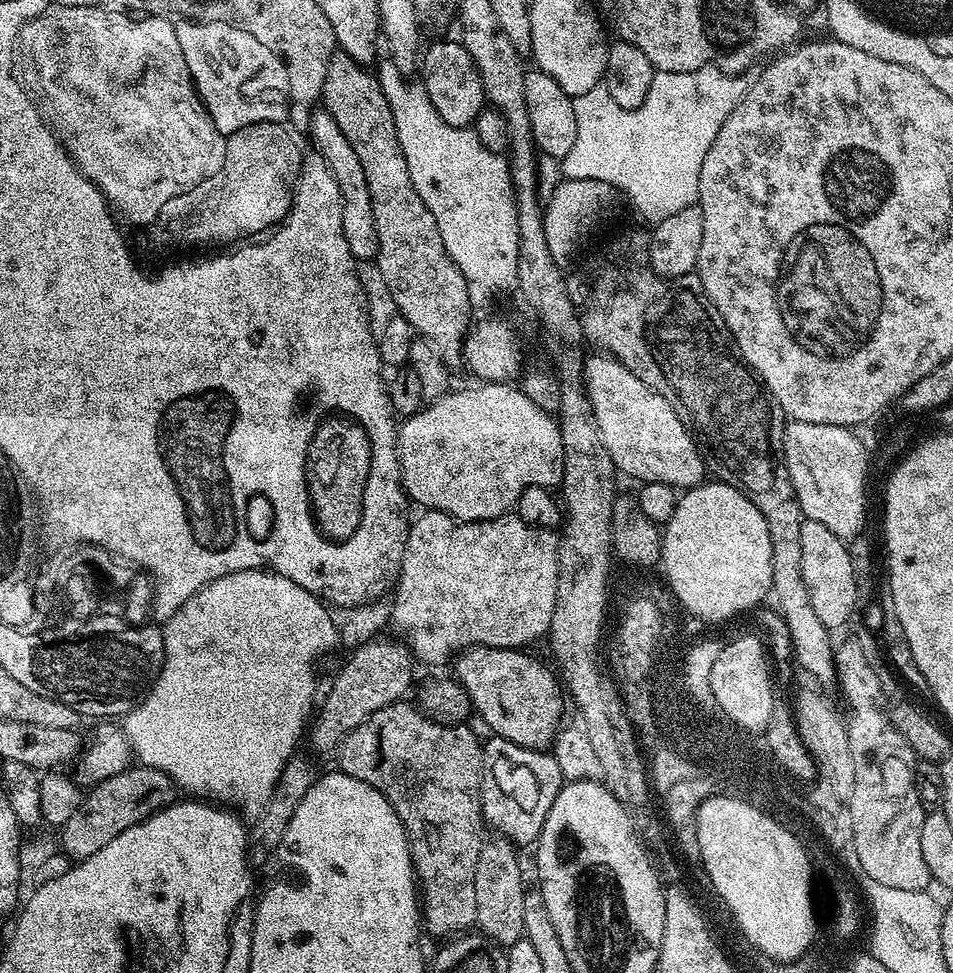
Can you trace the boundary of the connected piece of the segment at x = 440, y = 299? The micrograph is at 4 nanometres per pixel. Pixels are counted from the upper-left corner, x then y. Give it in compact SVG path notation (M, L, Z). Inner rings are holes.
M338 50L330 58L330 66L326 70L322 108L332 115L334 122L338 122L342 134L346 134L350 147L354 149L358 162L362 162L366 186L370 189L370 206L374 206L374 226L378 226L378 254L375 264L380 267L382 277L393 295L397 313L404 316L406 322L410 322L417 337L429 340L449 369L456 370L462 364L464 337L474 320L474 305L470 302L468 283L466 278L462 278L462 270L454 266L450 254L446 254L446 246L442 246L442 234L438 234L438 222L434 222L434 214L426 210L426 202L418 198L418 190L414 190L414 182L410 182L406 154L402 154L402 146L398 146L394 114L390 114L390 102L386 102L382 86L365 65L354 62L350 54Z

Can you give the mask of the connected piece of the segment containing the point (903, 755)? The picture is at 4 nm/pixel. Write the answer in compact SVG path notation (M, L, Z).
M870 706L870 752L868 768L864 768L864 780L854 780L854 794L850 794L847 810L855 816L857 848L864 867L876 879L897 888L925 891L933 883L929 867L922 858L922 822L926 807L920 801L921 790L915 780L917 756L911 744L892 723L887 711Z

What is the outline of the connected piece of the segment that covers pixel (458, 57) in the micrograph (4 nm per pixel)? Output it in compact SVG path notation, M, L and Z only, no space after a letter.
M459 39L440 40L423 49L422 59L418 64L419 75L434 110L444 122L450 122L450 126L462 126L467 128L475 125L478 114L486 107L486 97L482 78L474 66L474 58L461 44Z

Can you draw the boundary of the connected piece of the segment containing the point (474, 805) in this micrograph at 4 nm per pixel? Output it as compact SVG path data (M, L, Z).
M397 702L385 708L383 712L375 717L376 732L380 735L380 741L377 744L368 744L368 724L359 724L354 730L350 730L350 734L346 734L346 738L340 741L338 745L338 753L340 752L339 771L350 774L354 778L358 778L362 782L366 782L370 786L374 786L374 790L378 790L390 802L390 806L394 806L394 810L398 814L398 818L402 822L404 832L408 835L408 849L412 852L412 866L414 875L418 881L419 891L422 893L422 924L432 936L444 936L443 938L452 938L457 934L464 934L475 925L476 922L476 903L474 902L474 870L478 867L478 854L482 843L482 835L480 831L485 831L484 815L480 813L480 775L482 774L482 740L479 740L474 733L467 727L467 723L459 724L442 724L438 720L432 719L431 716L425 714L415 703Z

